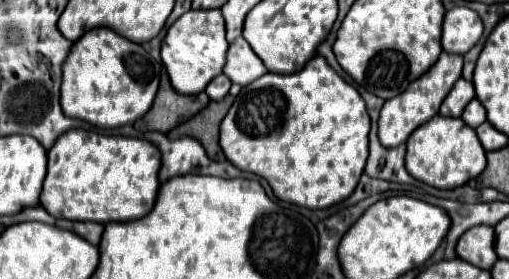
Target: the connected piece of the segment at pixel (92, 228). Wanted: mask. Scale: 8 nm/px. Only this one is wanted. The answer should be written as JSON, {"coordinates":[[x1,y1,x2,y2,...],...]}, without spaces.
{"coordinates":[[58,219,56,225,62,227,62,229,72,231,72,233,78,233,86,241,90,241,92,245,100,245,100,237,104,233,104,225,102,223,86,223,86,221,66,221,66,219]]}

